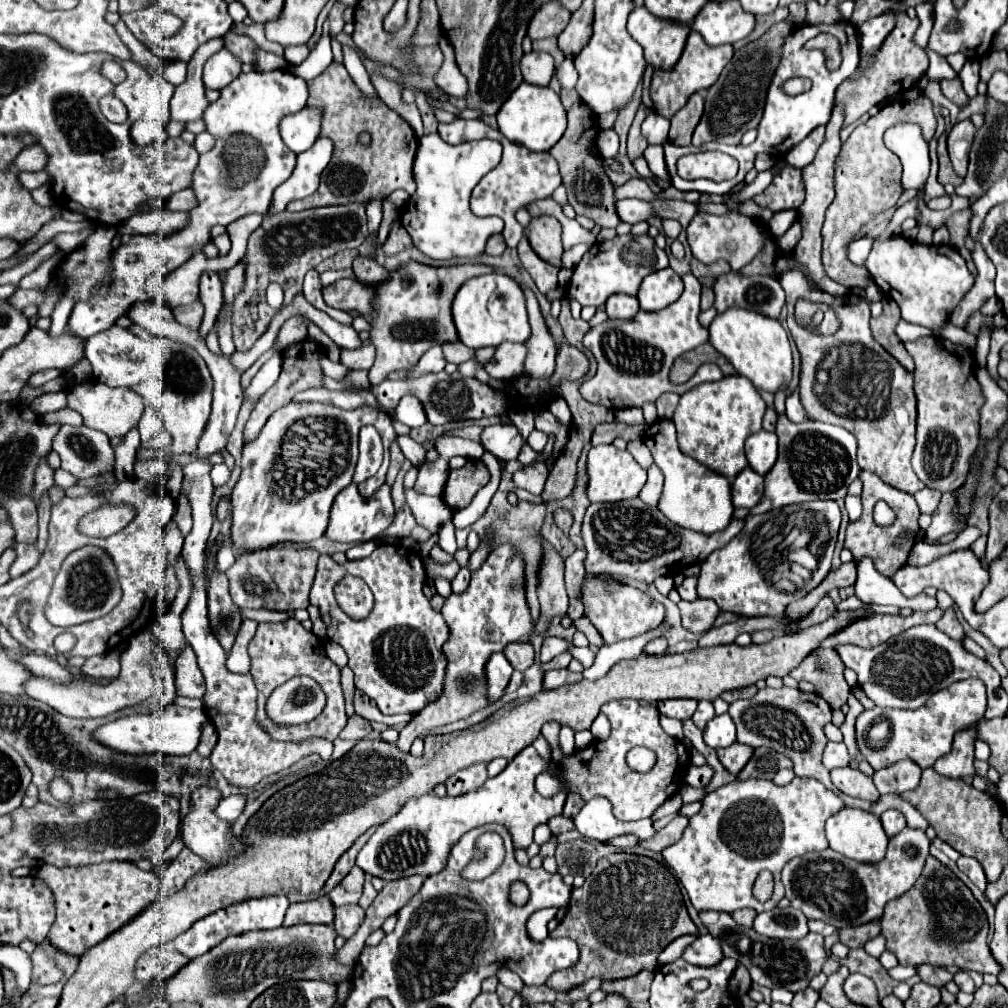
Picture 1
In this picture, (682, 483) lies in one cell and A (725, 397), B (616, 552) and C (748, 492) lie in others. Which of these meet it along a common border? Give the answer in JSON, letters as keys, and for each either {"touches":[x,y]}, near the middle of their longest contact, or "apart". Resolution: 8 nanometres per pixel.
{"A":{"touches":[693,457]},"B":{"touches":[688,528]},"C":{"touches":[731,495]}}

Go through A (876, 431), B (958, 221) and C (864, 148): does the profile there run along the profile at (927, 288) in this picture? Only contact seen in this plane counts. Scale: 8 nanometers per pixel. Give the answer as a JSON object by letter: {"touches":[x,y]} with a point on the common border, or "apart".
{"A":{"touches":[879,288]},"B":{"touches":[960,255]},"C":{"touches":[869,273]}}

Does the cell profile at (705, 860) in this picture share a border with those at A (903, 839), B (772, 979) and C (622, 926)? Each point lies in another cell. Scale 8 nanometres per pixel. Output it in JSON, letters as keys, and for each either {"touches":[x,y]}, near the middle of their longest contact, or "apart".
{"A":{"touches":[791,859]},"B":{"touches":[714,910]},"C":{"touches":[672,872]}}

